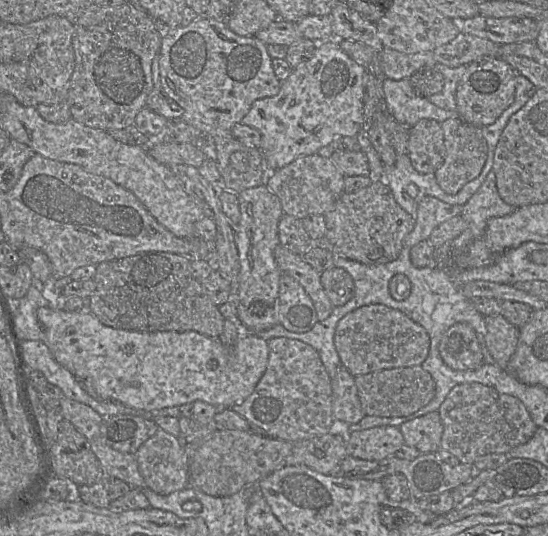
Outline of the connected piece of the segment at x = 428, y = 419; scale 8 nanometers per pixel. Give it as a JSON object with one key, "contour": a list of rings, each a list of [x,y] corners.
{"contour":[[[439,411],[429,412],[399,426],[405,444],[421,453],[437,453],[443,435]]]}

